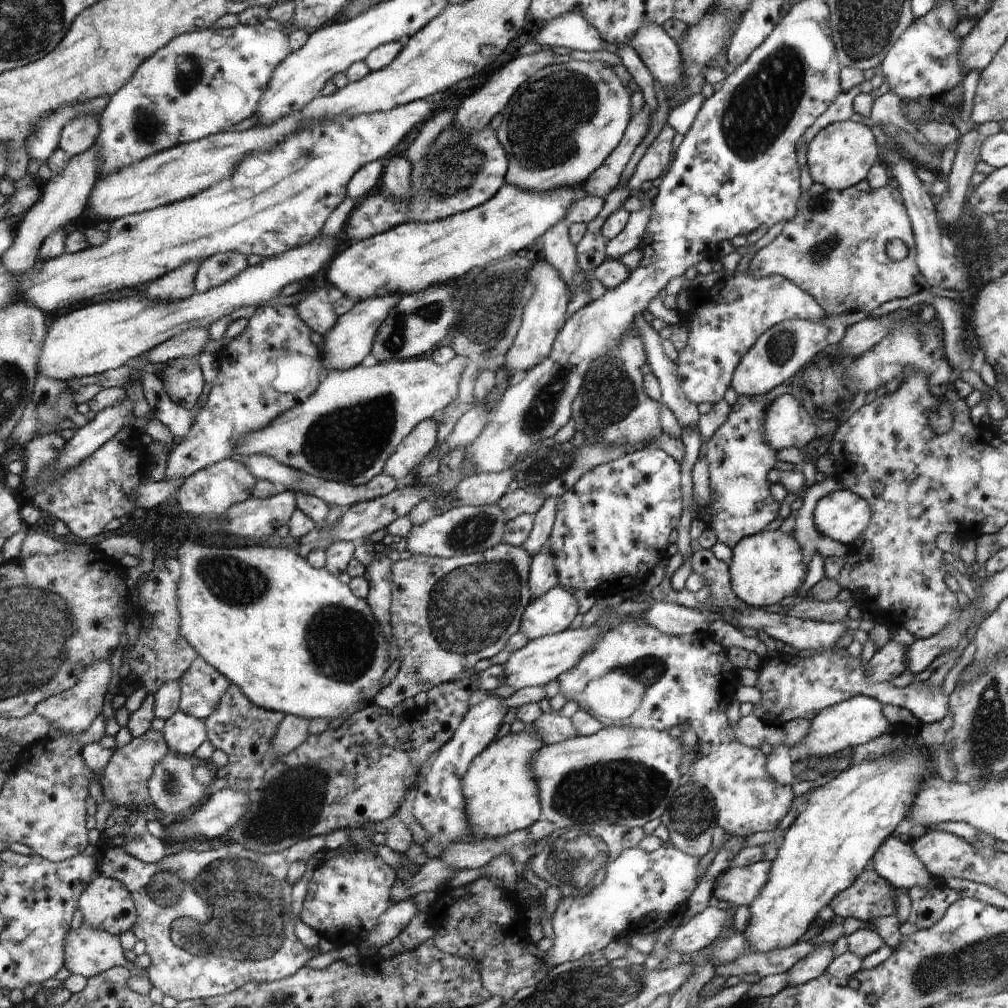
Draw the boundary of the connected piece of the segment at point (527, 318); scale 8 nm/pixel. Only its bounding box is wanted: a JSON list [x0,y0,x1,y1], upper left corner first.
[503,258,570,374]

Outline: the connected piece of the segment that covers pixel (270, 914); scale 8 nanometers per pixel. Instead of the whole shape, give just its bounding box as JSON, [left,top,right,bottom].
[100,841,319,1002]

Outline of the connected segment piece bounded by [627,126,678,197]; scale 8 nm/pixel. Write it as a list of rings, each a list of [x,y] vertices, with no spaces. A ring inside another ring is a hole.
[[[665,126],[660,134],[658,133],[658,136],[652,140],[628,181],[627,187],[631,191],[632,197],[639,196],[642,193],[640,186],[644,182],[656,180],[664,172],[668,162],[673,159],[677,140],[675,130],[670,126]]]

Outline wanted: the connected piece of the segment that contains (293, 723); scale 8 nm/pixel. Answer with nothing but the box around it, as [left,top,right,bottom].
[272,715,309,757]

